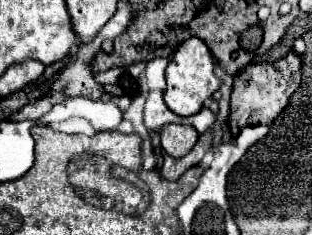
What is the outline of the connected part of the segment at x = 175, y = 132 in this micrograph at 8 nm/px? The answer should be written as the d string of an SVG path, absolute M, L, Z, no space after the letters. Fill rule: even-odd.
M167 124L161 130L161 146L173 158L185 156L193 148L197 138L199 138L199 134L197 134L197 130L193 126Z

